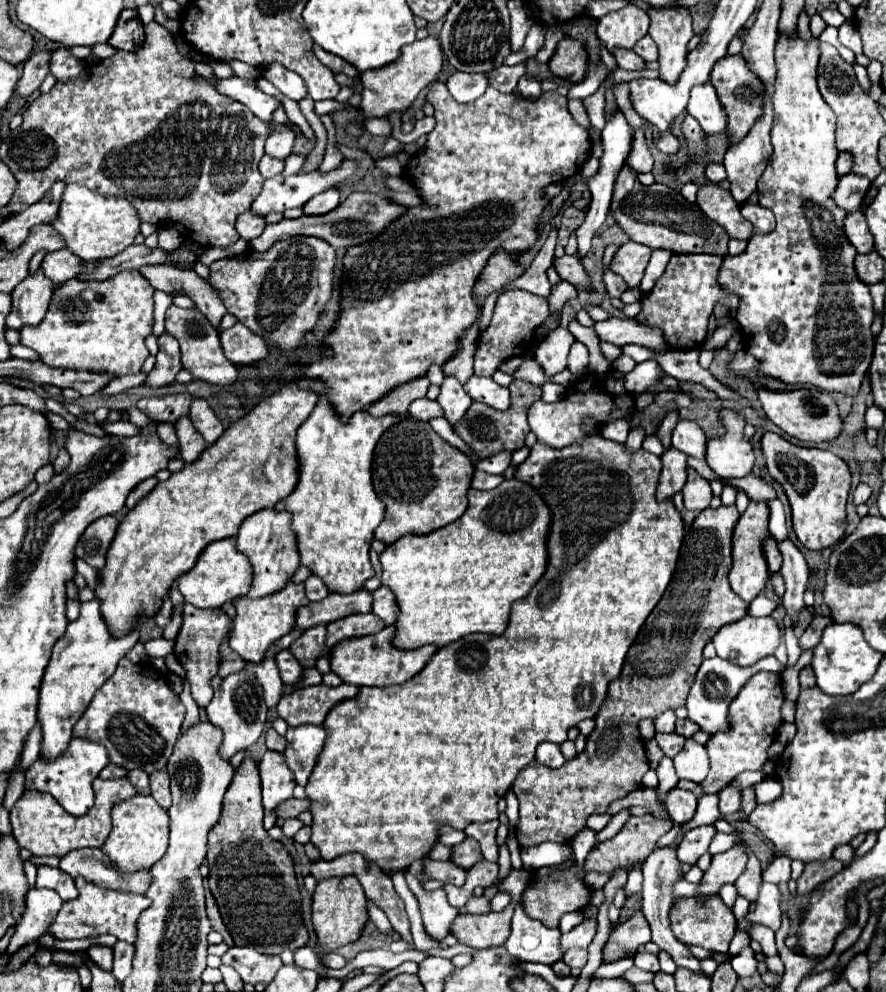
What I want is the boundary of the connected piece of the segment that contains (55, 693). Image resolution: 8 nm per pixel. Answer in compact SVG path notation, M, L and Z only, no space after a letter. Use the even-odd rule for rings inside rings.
M89 600L81 604L79 618L69 622L65 634L53 646L51 660L41 680L37 720L43 730L43 740L41 740L43 760L51 762L67 750L75 722L81 718L81 714L89 706L93 694L115 672L117 662L133 648L137 640L139 640L139 630L133 630L131 634L125 634L123 638L113 638L109 634L107 624L101 618L99 600Z

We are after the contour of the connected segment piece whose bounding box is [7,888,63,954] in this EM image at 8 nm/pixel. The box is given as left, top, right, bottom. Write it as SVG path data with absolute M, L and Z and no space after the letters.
M31 888L27 892L27 908L23 920L17 924L17 930L7 946L7 952L15 954L17 948L21 948L23 944L37 942L55 920L61 904L63 900L53 890Z

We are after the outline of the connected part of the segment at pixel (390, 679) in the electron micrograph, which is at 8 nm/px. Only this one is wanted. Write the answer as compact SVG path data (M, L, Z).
M387 626L375 636L347 638L331 650L331 670L345 682L353 686L393 686L407 682L417 672L423 670L429 656L437 650L435 646L421 646L419 650L395 650L391 646L393 630Z

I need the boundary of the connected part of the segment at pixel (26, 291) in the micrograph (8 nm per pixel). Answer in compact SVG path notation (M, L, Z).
M39 270L35 276L27 276L13 292L11 292L11 312L7 316L7 328L21 330L23 326L37 326L47 312L51 302L53 282L43 278Z

